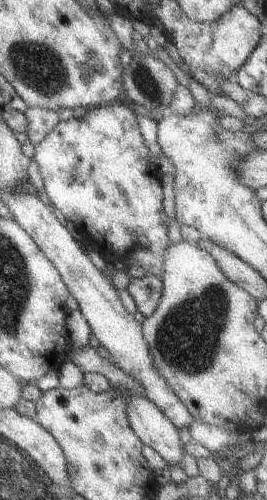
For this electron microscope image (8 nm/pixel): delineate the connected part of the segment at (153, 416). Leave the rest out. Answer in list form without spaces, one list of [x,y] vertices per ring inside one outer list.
[[[131,392],[126,405],[131,428],[139,440],[151,446],[169,464],[180,466],[185,452],[179,438],[179,429],[147,397]]]

